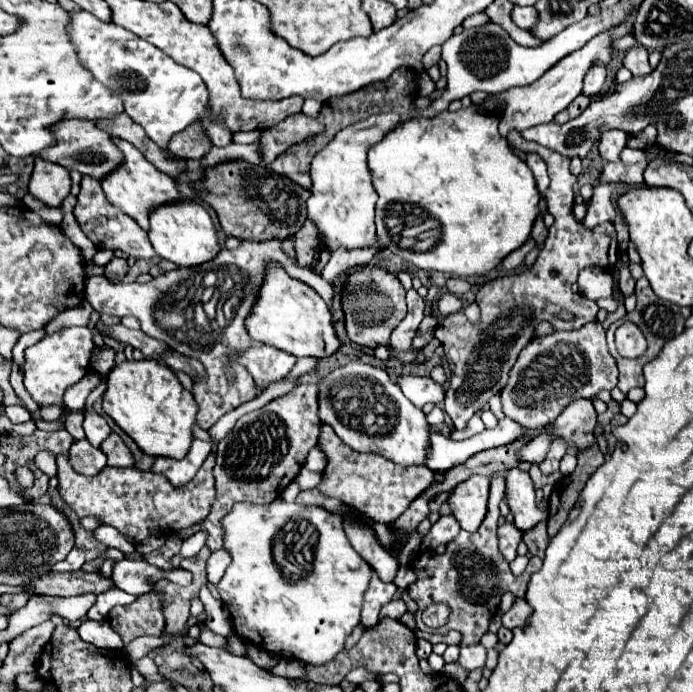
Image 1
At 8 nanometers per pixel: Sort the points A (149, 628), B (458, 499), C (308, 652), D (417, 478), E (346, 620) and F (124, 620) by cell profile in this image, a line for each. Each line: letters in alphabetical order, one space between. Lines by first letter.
A F
B
C E
D

